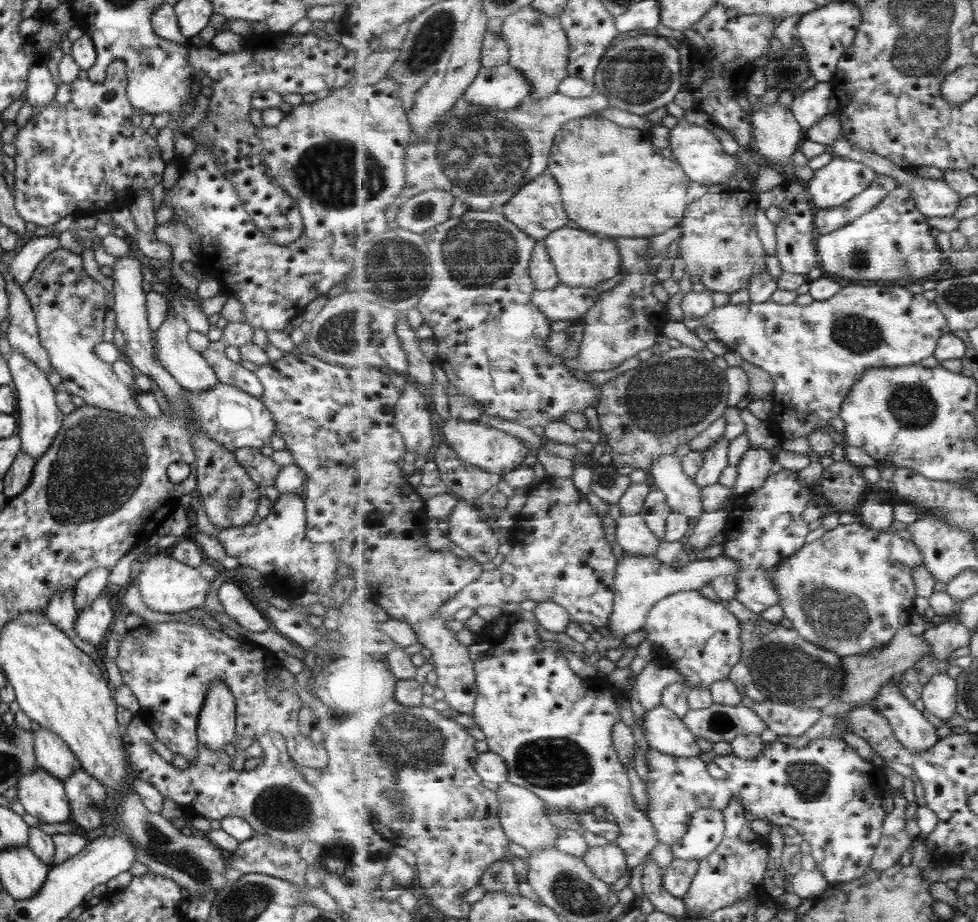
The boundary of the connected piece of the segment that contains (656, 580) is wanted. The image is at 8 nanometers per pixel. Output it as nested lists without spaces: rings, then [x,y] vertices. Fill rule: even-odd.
[[[623,552],[618,562],[614,612],[606,628],[613,634],[613,637],[621,641],[627,634],[642,630],[646,626],[651,610],[663,598],[684,591],[700,591],[711,584],[717,576],[737,576],[741,572],[741,565],[735,559],[724,555],[713,559],[692,560],[685,568],[669,568],[656,556],[631,556],[627,552]]]

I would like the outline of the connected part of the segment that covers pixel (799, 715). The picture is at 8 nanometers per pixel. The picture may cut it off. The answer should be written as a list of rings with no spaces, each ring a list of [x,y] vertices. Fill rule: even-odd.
[[[769,699],[755,701],[752,708],[762,717],[768,729],[777,735],[803,736],[824,716],[820,708],[786,705]]]

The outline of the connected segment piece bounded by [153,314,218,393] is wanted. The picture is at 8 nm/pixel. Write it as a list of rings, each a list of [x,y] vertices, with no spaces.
[[[167,315],[154,333],[154,357],[157,362],[173,377],[173,380],[184,390],[203,392],[211,388],[218,380],[211,367],[203,360],[199,352],[195,352],[187,344],[187,334],[190,332],[187,323],[175,315]]]

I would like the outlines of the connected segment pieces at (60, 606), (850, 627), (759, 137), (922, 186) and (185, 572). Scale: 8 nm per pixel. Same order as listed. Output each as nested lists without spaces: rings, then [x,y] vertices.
[[[61,590],[50,596],[43,612],[47,620],[65,634],[73,630],[77,610],[73,604],[74,590]]]
[[[856,518],[852,524],[843,524],[829,530],[821,538],[810,544],[805,544],[799,553],[787,558],[781,564],[777,565],[773,571],[767,571],[771,580],[776,584],[777,593],[779,594],[779,605],[783,608],[785,616],[789,619],[793,628],[807,641],[822,646],[831,652],[836,652],[841,657],[851,655],[859,655],[864,652],[873,652],[878,648],[887,646],[893,639],[895,634],[902,628],[910,624],[911,617],[917,614],[915,606],[915,598],[917,598],[917,586],[913,580],[913,570],[919,566],[924,566],[923,550],[915,545],[912,540],[905,540],[893,532],[877,533],[875,530],[869,529],[860,519]]]
[[[779,101],[750,113],[754,129],[753,148],[769,165],[787,170],[788,178],[797,178],[798,181],[808,184],[814,177],[814,170],[808,164],[803,168],[792,167],[793,154],[800,148],[799,144],[806,139],[807,133],[795,119],[794,113],[790,109],[783,108]]]
[[[841,131],[841,137],[837,139],[835,144],[831,145],[831,149],[839,157],[845,157],[854,161],[865,163],[871,168],[874,168],[878,174],[884,174],[885,176],[894,178],[899,187],[911,189],[915,203],[917,203],[918,208],[921,209],[921,211],[925,213],[929,219],[953,217],[955,211],[957,211],[962,204],[962,198],[960,197],[959,192],[956,192],[946,181],[943,181],[942,178],[941,180],[934,180],[932,178],[919,176],[918,173],[912,168],[903,168],[896,162],[893,162],[876,152],[863,150],[860,146],[853,144],[849,139],[847,139],[845,131]]]
[[[165,554],[141,558],[141,563],[141,571],[133,584],[136,585],[139,597],[147,608],[153,612],[174,614],[204,606],[210,582],[202,578],[195,568],[189,568]]]

